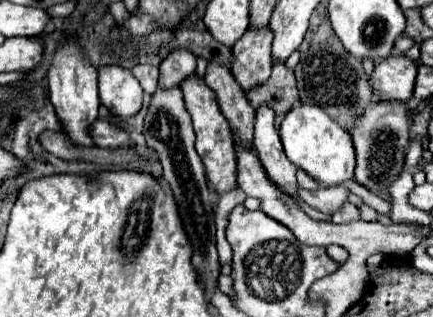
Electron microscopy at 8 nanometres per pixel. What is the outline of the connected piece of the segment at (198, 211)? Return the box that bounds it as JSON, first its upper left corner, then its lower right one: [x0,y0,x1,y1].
[144,89,220,295]

